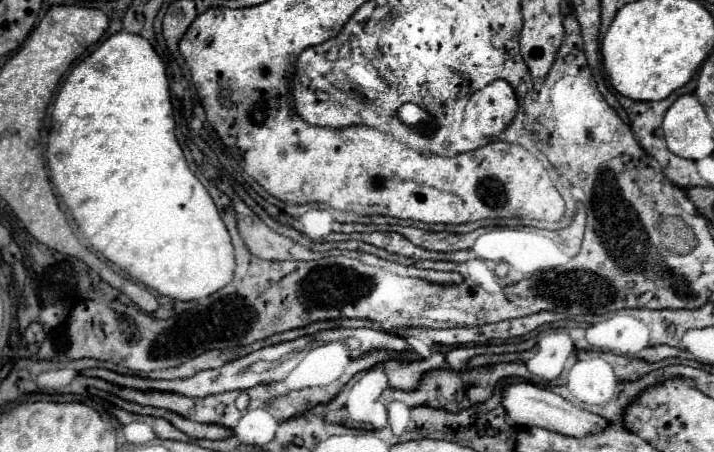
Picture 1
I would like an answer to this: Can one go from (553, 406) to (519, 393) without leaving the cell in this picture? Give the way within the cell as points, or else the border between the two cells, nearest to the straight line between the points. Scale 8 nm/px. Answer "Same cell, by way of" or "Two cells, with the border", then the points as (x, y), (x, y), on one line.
Same cell, by way of (548, 398)

